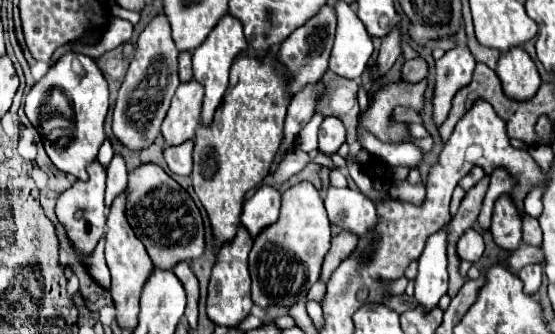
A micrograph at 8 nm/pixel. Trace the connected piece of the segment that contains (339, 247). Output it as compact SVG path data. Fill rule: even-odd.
M340 231L336 237L332 237L332 247L322 265L322 281L326 281L340 265L340 261L348 257L348 253L352 253L352 249L356 247L356 241L358 241L356 233L350 233L350 231Z

